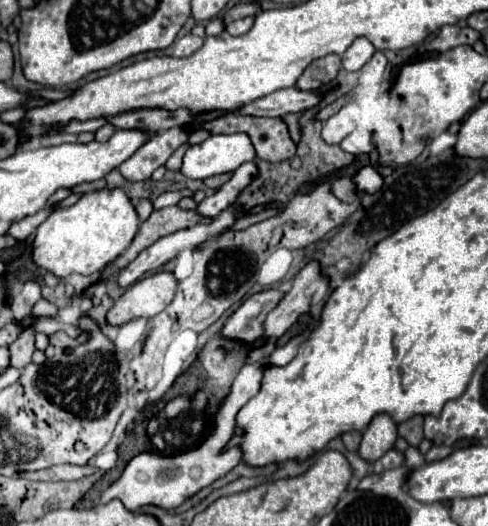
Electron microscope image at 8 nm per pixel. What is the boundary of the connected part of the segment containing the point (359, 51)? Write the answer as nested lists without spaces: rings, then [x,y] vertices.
[[[357,37],[351,47],[343,53],[343,67],[347,71],[359,71],[375,53],[375,47],[369,39],[365,37]]]

